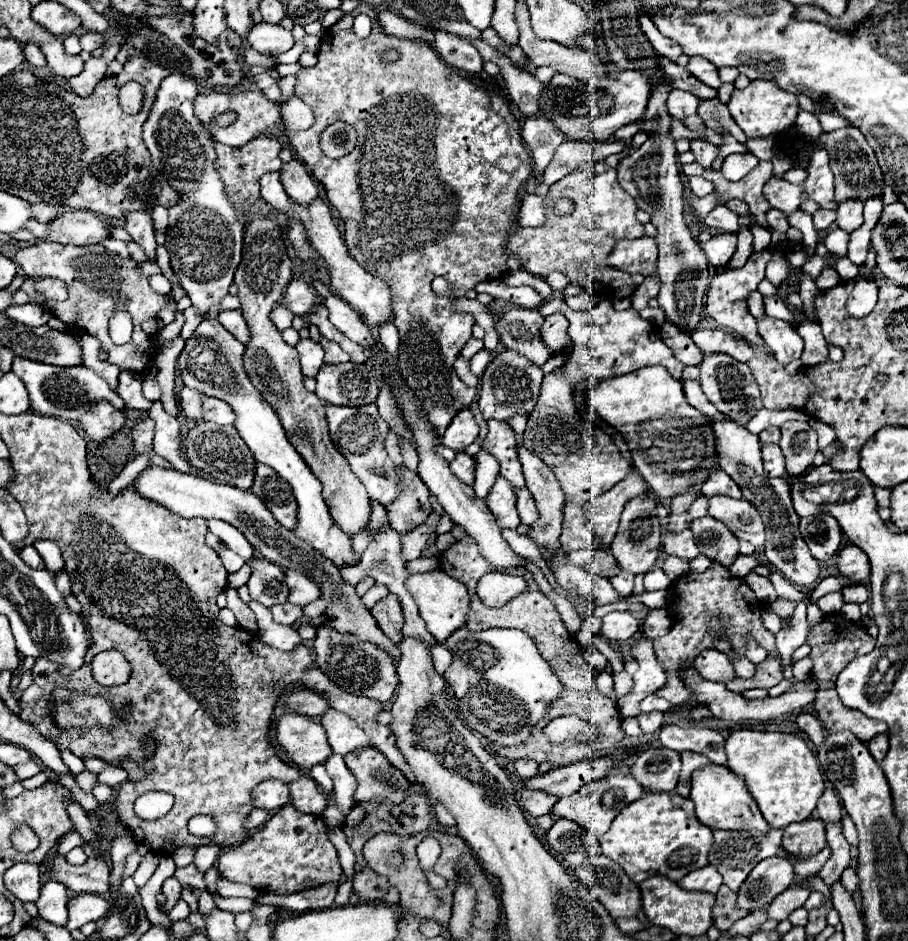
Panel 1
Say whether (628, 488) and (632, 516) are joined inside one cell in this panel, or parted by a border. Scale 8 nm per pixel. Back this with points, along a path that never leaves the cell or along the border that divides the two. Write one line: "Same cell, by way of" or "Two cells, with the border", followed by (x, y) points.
Two cells, with the border (609, 551), (626, 504), (635, 497), (649, 497), (651, 495)

